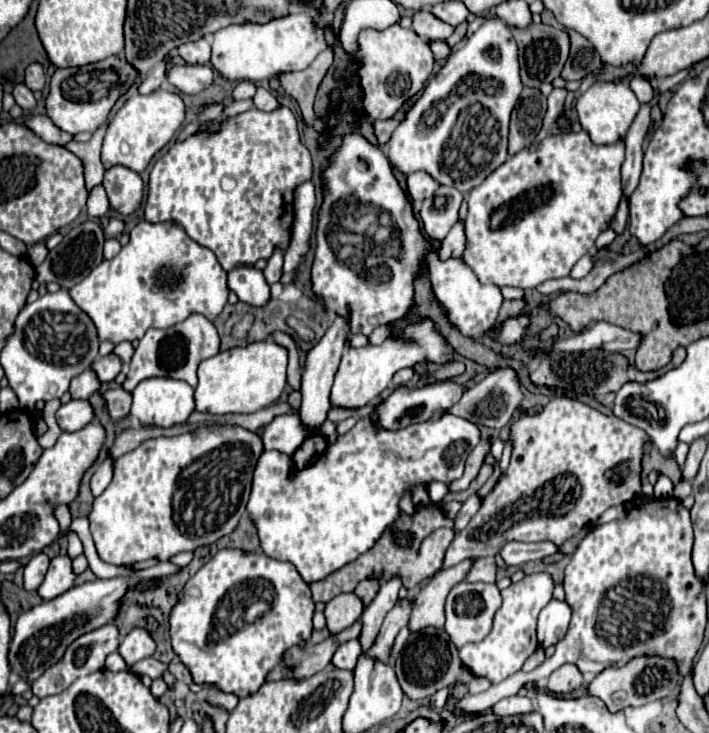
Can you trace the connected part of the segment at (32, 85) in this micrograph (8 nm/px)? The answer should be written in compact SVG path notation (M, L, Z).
M33 63L33 65L27 67L27 71L25 71L25 85L31 91L43 91L43 87L45 87L45 73L43 73L41 65Z

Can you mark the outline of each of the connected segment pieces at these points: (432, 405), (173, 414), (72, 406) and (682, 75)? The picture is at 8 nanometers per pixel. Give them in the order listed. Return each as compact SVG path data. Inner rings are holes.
M455 381L425 385L421 389L393 389L379 405L375 417L385 429L401 429L429 419L433 413L451 409L461 399L461 385Z
M143 379L131 391L131 397L131 415L139 419L141 425L171 427L185 423L185 419L195 411L193 387L179 379Z
M71 399L69 403L61 405L55 413L59 427L69 433L79 431L85 425L89 425L93 421L93 417L95 417L95 413L93 413L93 407L87 399Z
M691 68L684 69L683 71L677 72L675 75L657 79L658 88L655 89L659 90L659 94L674 89L676 85L680 84L687 77L690 71Z

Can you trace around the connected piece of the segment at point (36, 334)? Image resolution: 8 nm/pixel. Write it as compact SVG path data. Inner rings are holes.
M67 291L47 293L35 303L27 303L15 321L15 333L1 351L1 365L9 387L17 393L23 411L33 411L37 401L61 397L75 375L97 359L99 339L89 315L85 315Z

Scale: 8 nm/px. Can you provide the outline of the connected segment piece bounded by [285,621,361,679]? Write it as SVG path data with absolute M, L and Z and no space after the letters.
M357 621L351 629L347 629L347 633L331 635L313 647L291 647L289 655L285 657L285 665L293 667L295 679L303 679L303 677L309 677L309 675L321 671L327 663L331 663L331 657L337 651L337 647L343 641L353 637L351 631L355 631L355 637L359 637L361 635L361 621Z

